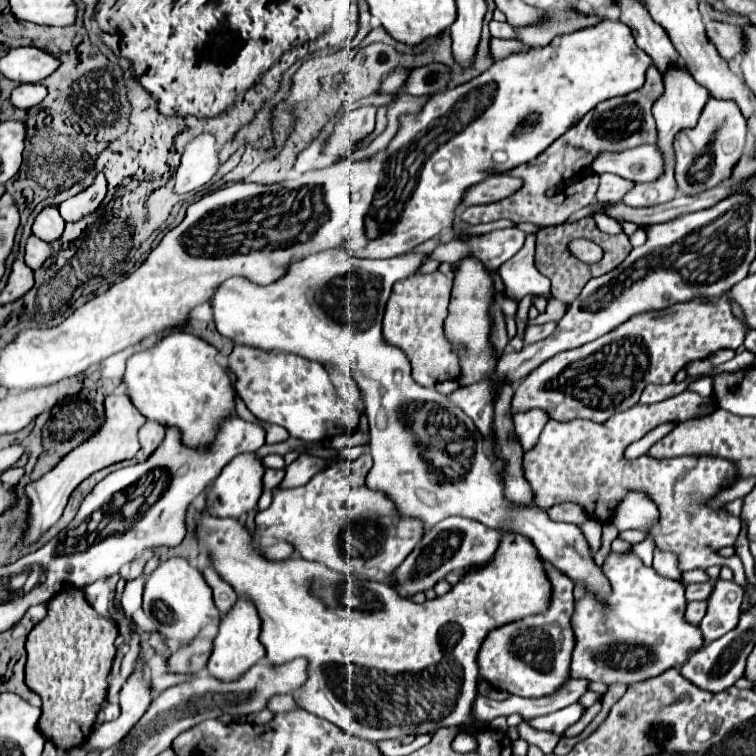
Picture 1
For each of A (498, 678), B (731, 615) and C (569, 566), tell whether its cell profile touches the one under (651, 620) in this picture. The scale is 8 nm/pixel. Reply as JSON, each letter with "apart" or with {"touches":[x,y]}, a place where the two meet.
{"A":{"touches":[574,638]},"B":{"touches":[702,633]},"C":{"touches":[607,585]}}

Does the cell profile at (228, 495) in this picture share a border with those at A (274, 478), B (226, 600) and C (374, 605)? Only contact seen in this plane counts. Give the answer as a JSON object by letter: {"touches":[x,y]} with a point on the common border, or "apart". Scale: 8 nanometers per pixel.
{"A":{"touches":[262,479]},"B":"apart","C":{"touches":[221,517]}}

